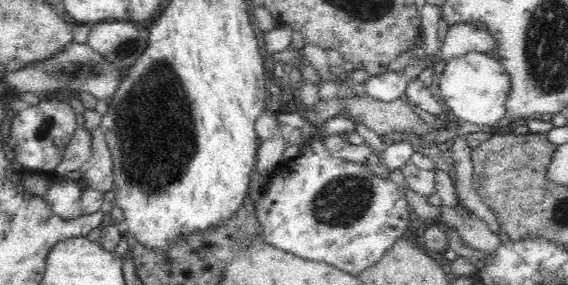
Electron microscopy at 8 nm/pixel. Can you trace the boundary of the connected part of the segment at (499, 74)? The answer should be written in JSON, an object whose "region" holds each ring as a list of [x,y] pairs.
{"region":[[[469,52],[465,56],[447,61],[446,68],[439,75],[438,81],[443,105],[451,114],[455,114],[461,122],[489,127],[495,127],[505,122],[505,105],[503,104],[505,104],[505,98],[509,94],[509,75],[497,60],[488,58],[485,53]]]}

